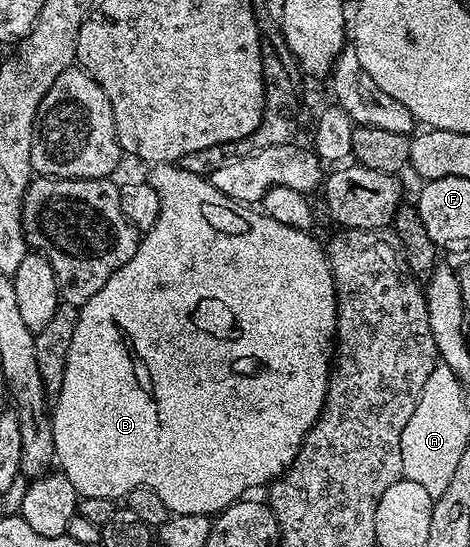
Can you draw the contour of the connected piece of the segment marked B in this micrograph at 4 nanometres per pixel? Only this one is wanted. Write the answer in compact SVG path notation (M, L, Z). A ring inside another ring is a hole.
M155 163L148 168L148 171L147 181L153 187L158 188L161 193L159 221L155 221L152 229L144 232L144 234L140 236L137 248L135 249L135 257L131 257L131 261L127 261L127 265L115 269L115 273L111 273L111 277L107 281L107 285L103 285L103 289L99 289L99 293L95 293L95 297L91 297L86 301L77 312L75 337L71 337L71 349L67 353L67 369L63 373L63 385L59 389L57 396L55 396L55 402L51 407L53 454L55 456L56 466L59 468L61 474L69 478L71 485L75 485L78 496L82 499L86 499L87 497L107 497L114 501L121 501L124 500L131 489L135 489L136 487L150 487L151 489L155 489L155 493L159 493L159 498L162 499L163 505L167 505L167 509L174 515L199 513L200 515L213 517L216 516L217 512L224 511L225 508L238 502L242 497L248 496L250 492L252 492L249 491L252 487L262 486L261 488L264 488L266 485L272 483L274 479L280 479L281 474L295 461L295 457L301 448L301 442L305 440L306 433L310 431L315 425L315 421L321 415L321 410L327 397L329 373L333 366L333 357L335 354L335 340L337 338L337 294L335 293L335 285L333 284L333 274L329 268L326 248L323 246L323 243L320 243L320 241L313 236L313 233L300 231L299 229L291 229L291 225L279 225L279 221L267 217L264 211L254 209L252 206L243 203L236 203L234 199L229 199L223 193L219 193L215 189L215 185L209 183L208 178L184 171L177 163Z

